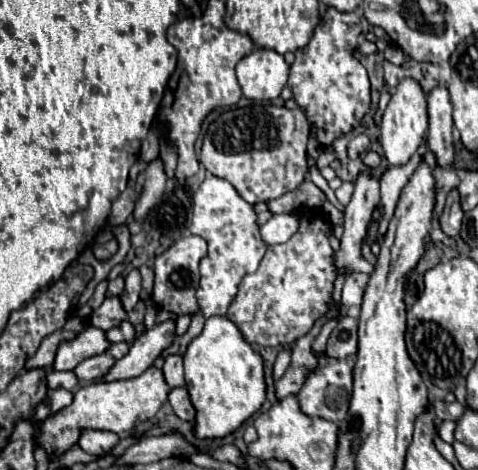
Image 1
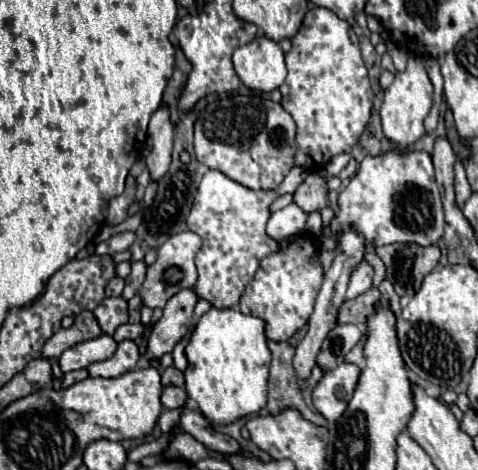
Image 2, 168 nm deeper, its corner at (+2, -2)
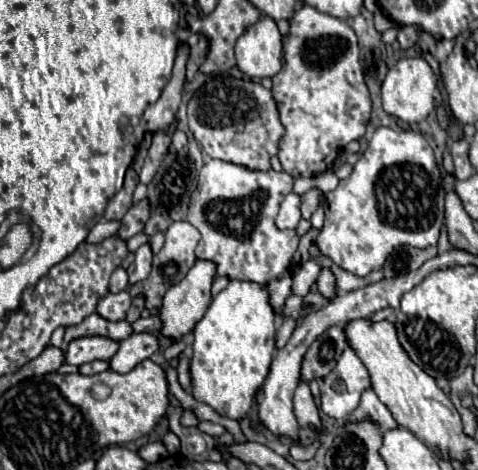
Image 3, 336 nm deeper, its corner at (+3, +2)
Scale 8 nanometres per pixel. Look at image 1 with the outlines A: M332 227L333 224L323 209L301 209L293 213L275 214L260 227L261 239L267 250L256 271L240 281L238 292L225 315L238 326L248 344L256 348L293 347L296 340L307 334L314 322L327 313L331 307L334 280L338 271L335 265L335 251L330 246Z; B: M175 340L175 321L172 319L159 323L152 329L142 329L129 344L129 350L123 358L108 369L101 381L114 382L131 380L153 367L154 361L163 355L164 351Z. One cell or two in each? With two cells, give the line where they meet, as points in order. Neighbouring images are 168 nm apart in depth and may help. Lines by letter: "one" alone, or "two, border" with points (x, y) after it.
A: two, border (293, 212), (298, 221), (297, 228), (293, 234), (284, 242), (275, 243), (267, 247)
B: one

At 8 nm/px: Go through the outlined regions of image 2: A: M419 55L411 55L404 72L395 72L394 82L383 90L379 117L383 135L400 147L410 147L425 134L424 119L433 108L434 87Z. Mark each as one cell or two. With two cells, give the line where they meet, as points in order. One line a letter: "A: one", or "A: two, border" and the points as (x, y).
A: one

